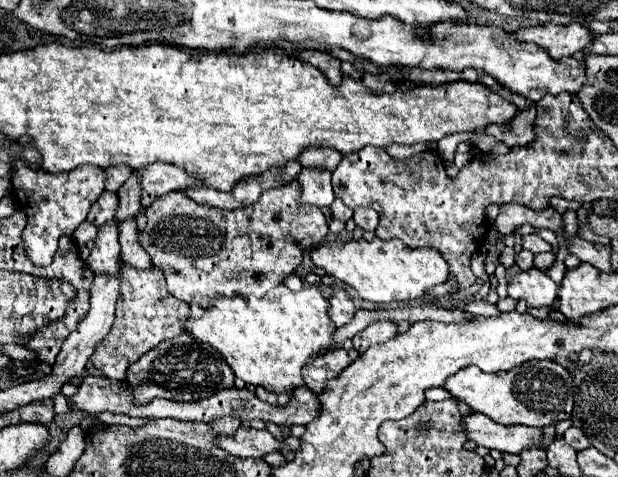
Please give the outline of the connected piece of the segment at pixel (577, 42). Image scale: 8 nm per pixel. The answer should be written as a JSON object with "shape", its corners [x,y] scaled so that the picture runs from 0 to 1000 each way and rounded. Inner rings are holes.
{"shape":[[[877,50],[864,59],[841,59],[828,75],[838,88],[858,88],[880,101],[896,126],[906,126],[909,117],[932,117],[958,88],[958,67],[942,50]]]}

